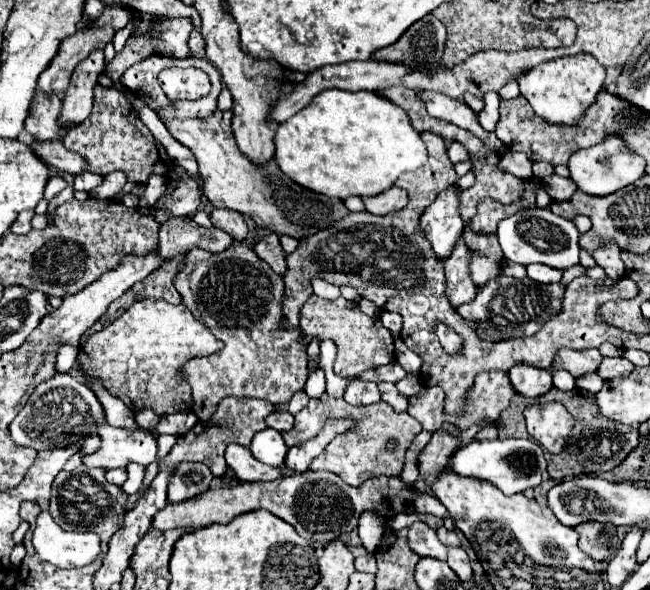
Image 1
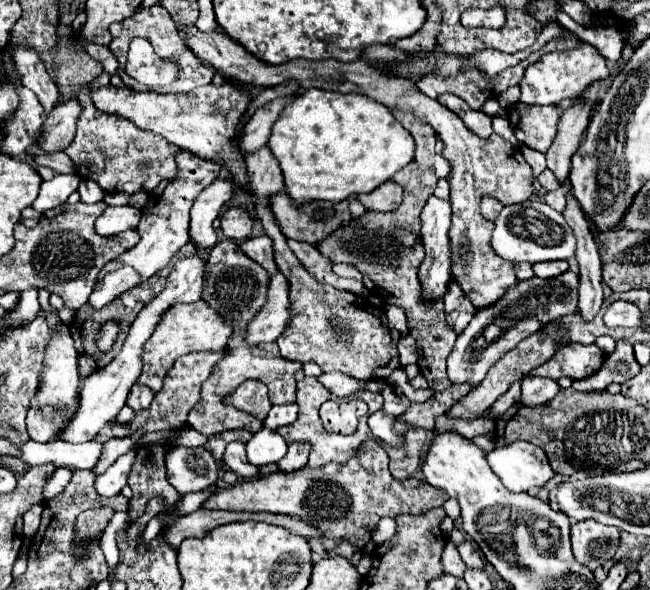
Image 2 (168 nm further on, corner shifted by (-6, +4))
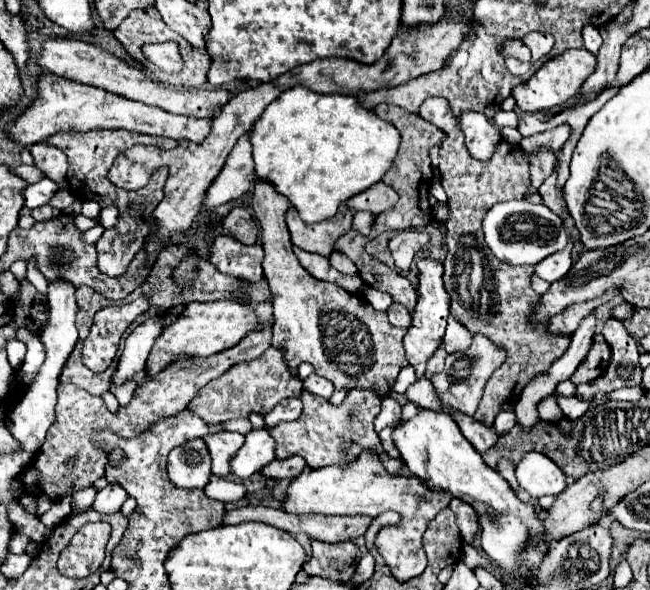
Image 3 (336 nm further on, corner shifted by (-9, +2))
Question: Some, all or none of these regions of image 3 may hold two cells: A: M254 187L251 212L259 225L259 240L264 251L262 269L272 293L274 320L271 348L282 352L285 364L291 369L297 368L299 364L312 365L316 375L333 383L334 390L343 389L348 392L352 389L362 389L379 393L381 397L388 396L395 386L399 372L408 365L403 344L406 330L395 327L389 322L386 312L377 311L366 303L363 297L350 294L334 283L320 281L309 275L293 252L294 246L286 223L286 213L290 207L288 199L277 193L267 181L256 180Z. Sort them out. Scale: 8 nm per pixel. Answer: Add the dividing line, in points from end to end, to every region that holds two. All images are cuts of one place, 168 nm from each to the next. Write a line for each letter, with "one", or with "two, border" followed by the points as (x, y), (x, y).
A: one

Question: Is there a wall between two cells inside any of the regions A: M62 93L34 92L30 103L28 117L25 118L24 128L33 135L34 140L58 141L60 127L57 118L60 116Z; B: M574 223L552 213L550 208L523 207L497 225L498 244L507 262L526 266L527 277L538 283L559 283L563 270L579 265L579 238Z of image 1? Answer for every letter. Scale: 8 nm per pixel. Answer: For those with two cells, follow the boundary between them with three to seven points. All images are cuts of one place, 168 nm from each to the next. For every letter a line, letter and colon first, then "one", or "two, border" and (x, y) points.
A: one
B: two, border (526, 266), (532, 262), (540, 262), (562, 270)

